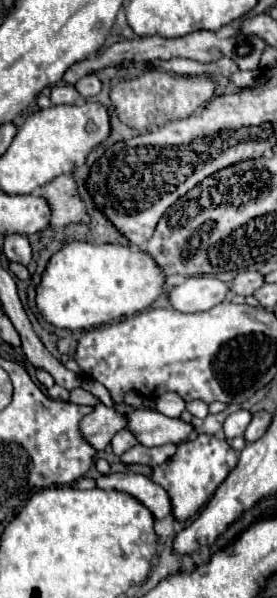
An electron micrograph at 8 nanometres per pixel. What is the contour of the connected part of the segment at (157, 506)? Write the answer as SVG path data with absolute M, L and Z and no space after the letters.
M129 472L105 474L97 478L97 488L119 490L119 492L135 496L143 506L149 508L155 520L161 520L163 516L171 514L171 502L167 492L143 474L129 474Z

